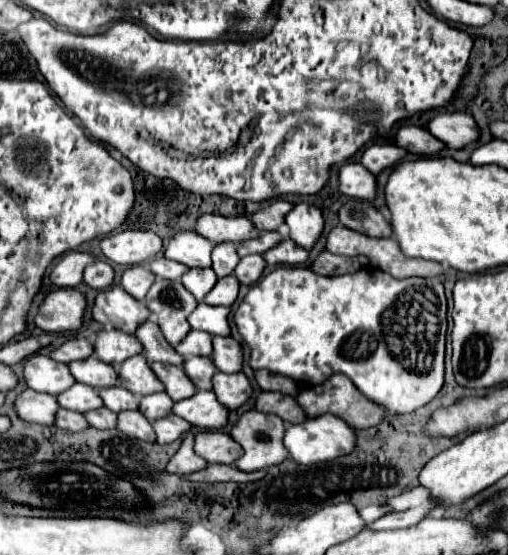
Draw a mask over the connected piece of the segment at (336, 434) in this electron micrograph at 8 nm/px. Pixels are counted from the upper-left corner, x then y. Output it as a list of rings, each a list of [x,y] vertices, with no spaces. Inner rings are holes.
[[[322,414],[316,418],[308,418],[300,424],[292,424],[284,434],[284,446],[290,452],[290,458],[304,466],[344,456],[354,448],[354,442],[356,442],[354,430],[334,414]]]

